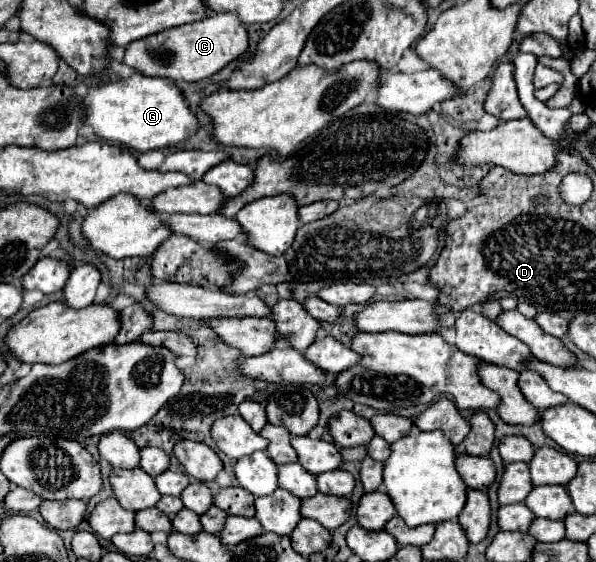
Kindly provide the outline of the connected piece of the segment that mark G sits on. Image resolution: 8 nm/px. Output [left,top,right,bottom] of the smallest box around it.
[85,73,199,153]

